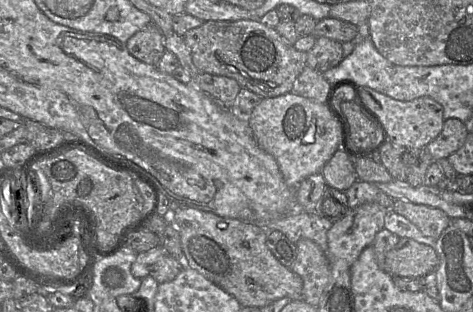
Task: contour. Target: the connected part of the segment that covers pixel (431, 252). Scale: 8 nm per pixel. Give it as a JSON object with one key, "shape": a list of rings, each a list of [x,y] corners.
{"shape":[[[402,238],[398,245],[386,253],[382,270],[391,276],[421,278],[435,272],[438,264],[439,258],[433,247]]]}

